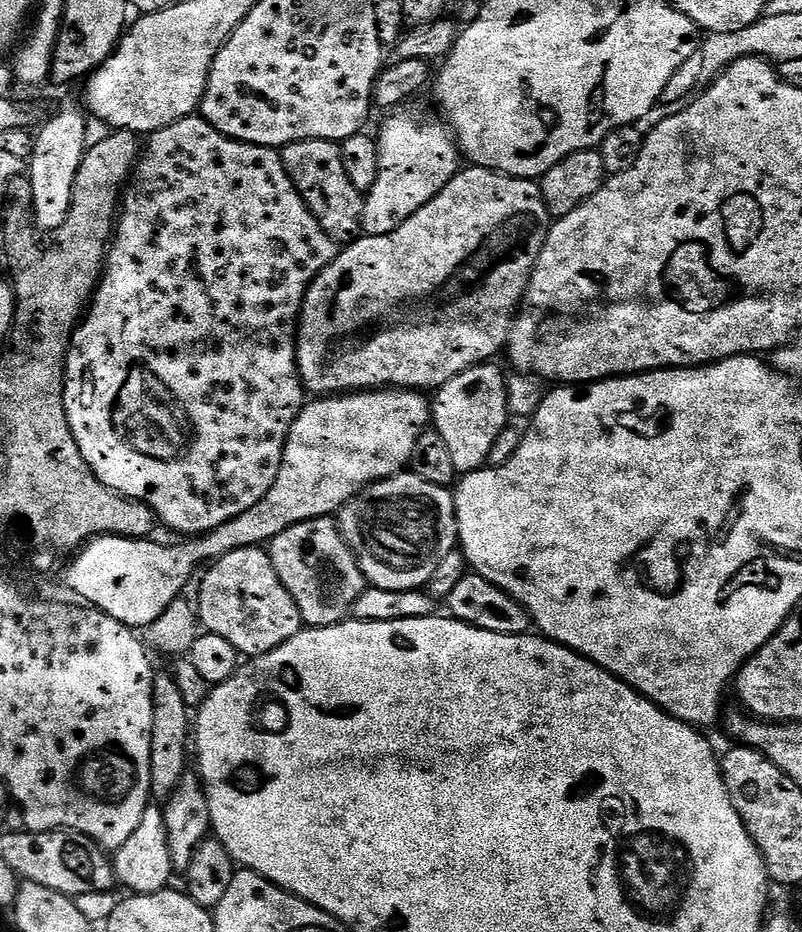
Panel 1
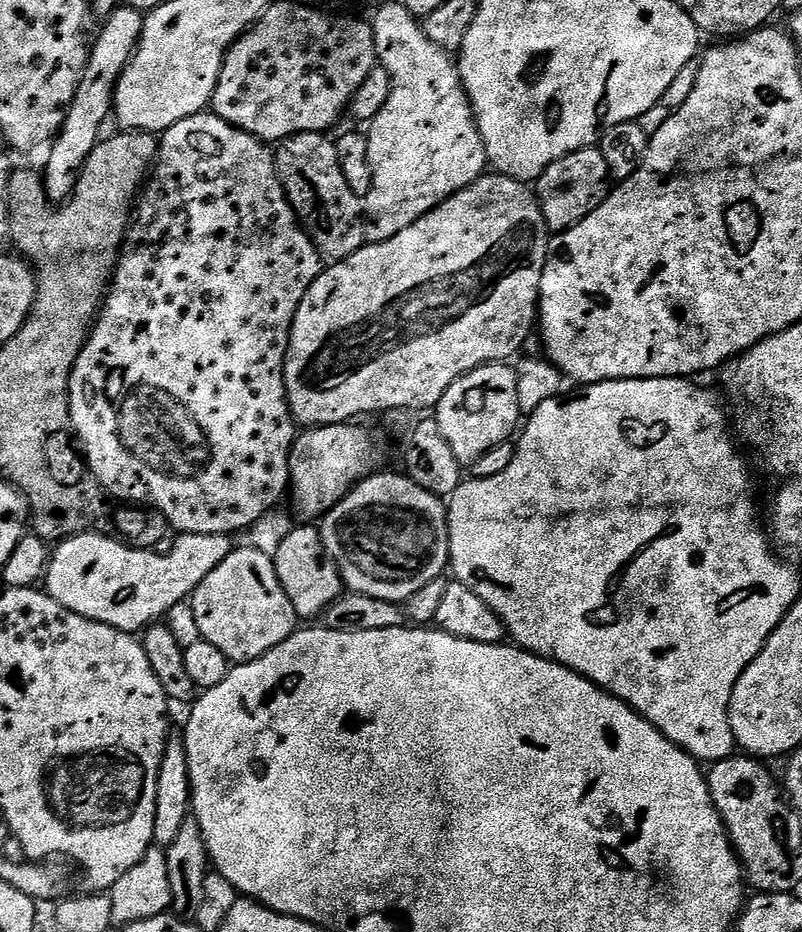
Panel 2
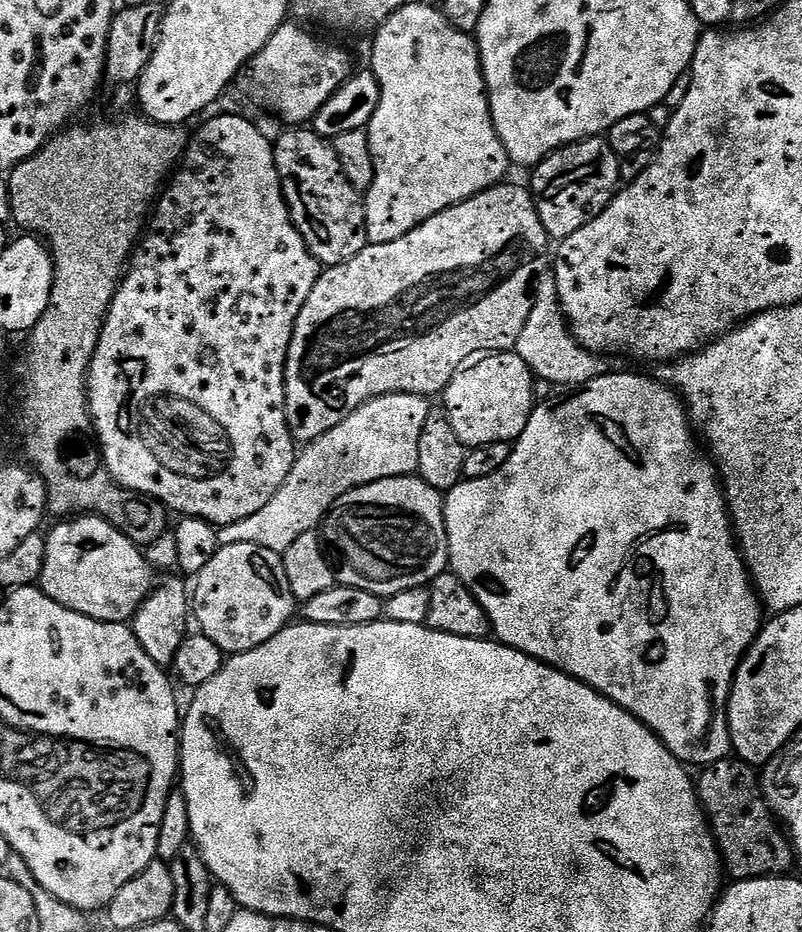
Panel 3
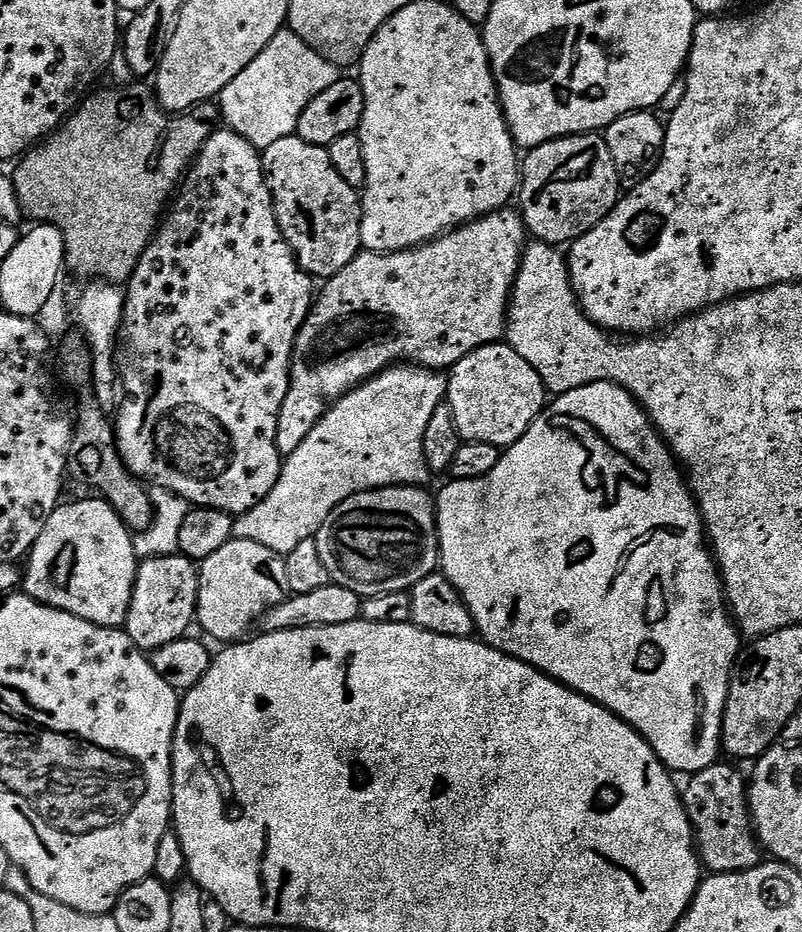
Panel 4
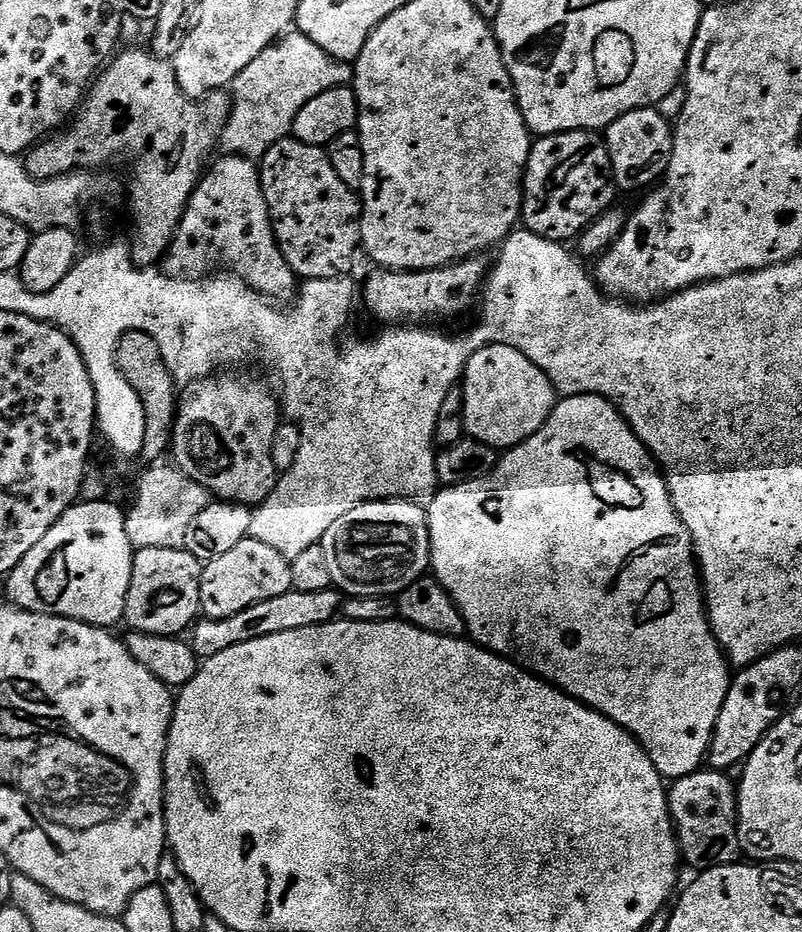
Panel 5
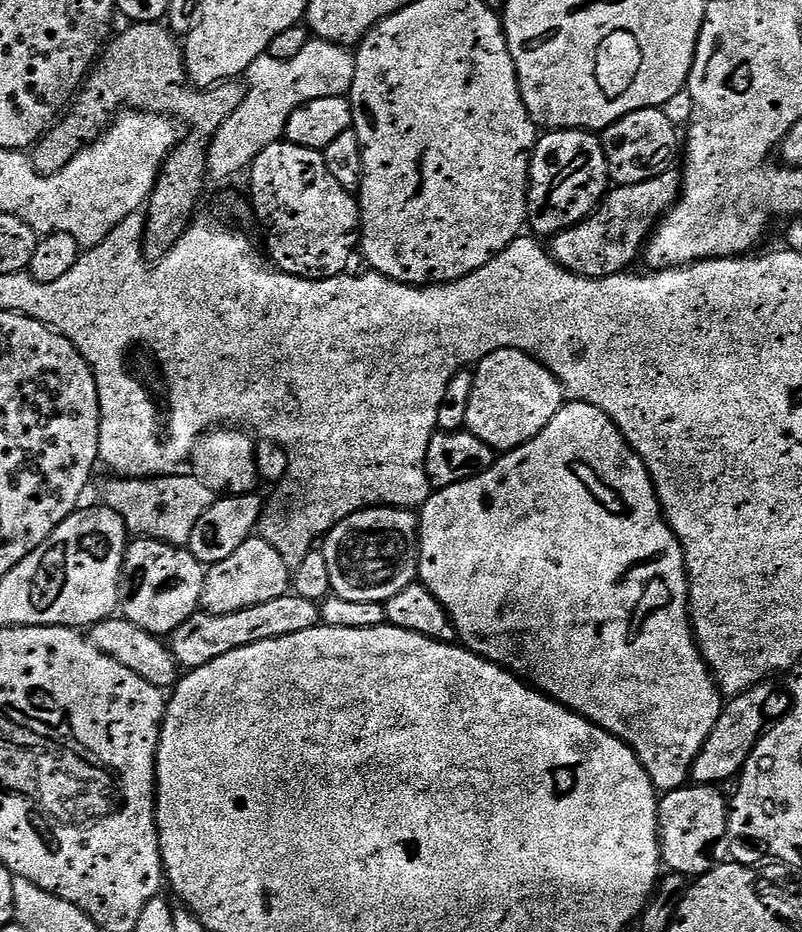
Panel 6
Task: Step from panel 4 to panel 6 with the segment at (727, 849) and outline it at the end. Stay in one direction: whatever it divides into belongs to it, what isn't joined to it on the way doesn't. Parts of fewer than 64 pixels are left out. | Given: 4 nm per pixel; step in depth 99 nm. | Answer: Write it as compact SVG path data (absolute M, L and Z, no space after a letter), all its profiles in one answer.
M689 782L683 788L676 788L660 796L662 860L671 871L688 874L691 868L707 870L713 867L712 855L723 850L724 839L730 836L730 800L720 790L715 784Z

